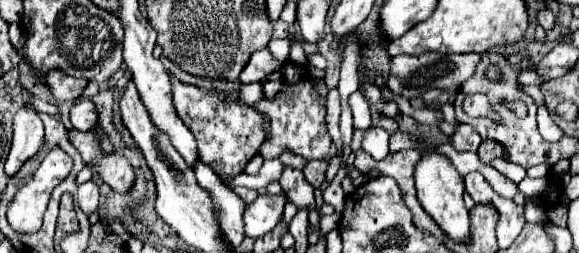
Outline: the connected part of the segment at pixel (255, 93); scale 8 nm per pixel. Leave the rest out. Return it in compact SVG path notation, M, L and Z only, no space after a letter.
M252 83L252 85L242 85L240 89L240 99L244 103L250 103L250 105L256 105L260 99L262 99L262 83Z

